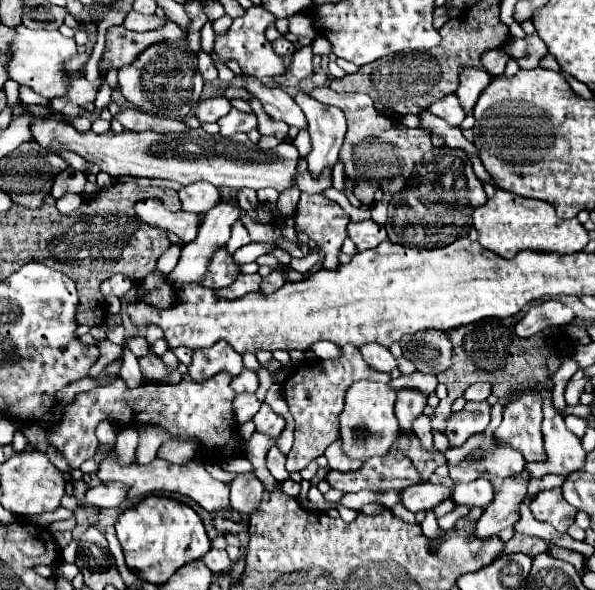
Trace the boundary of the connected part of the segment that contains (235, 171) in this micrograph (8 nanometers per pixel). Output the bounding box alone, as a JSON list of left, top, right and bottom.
[31,118,299,192]

